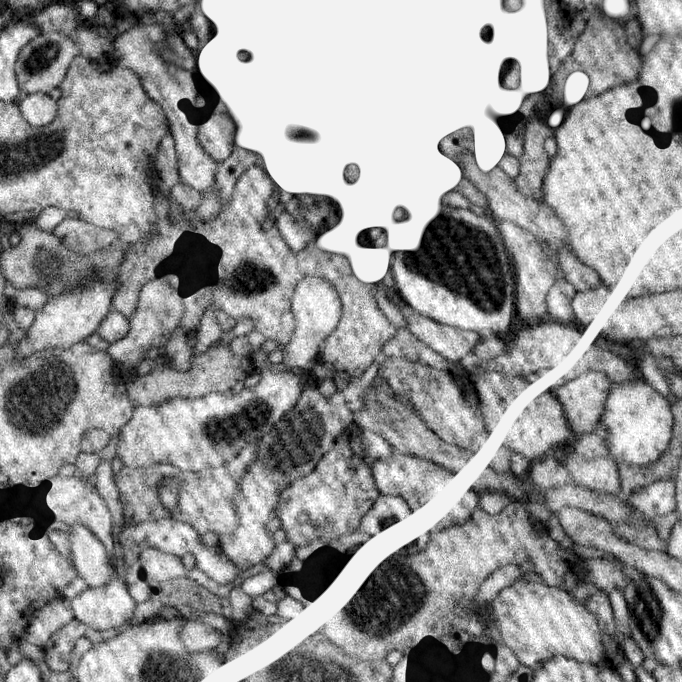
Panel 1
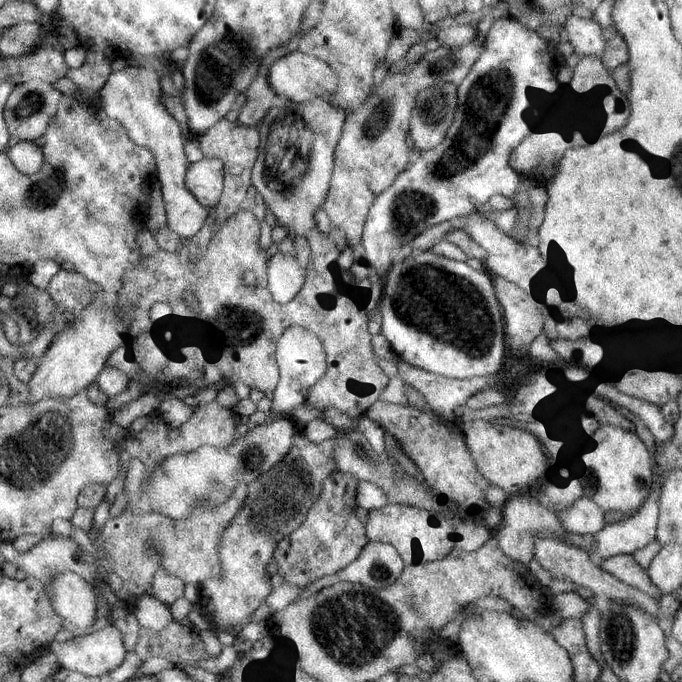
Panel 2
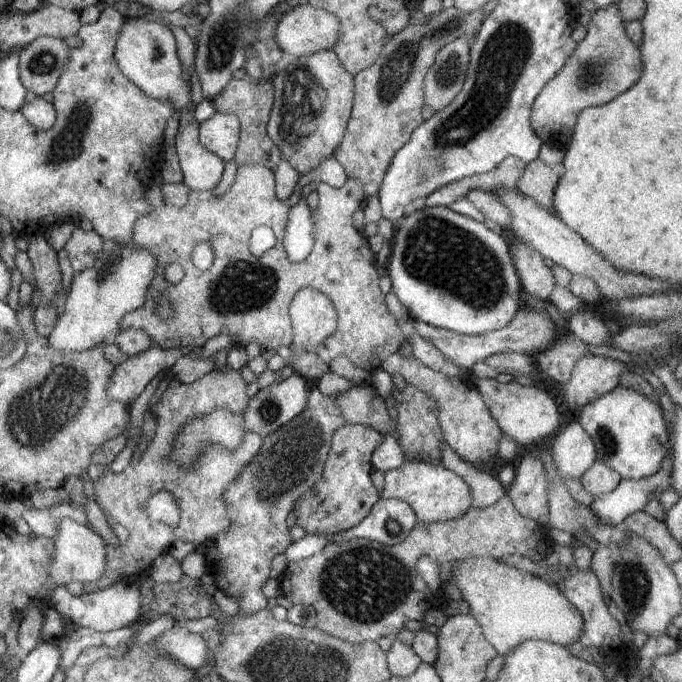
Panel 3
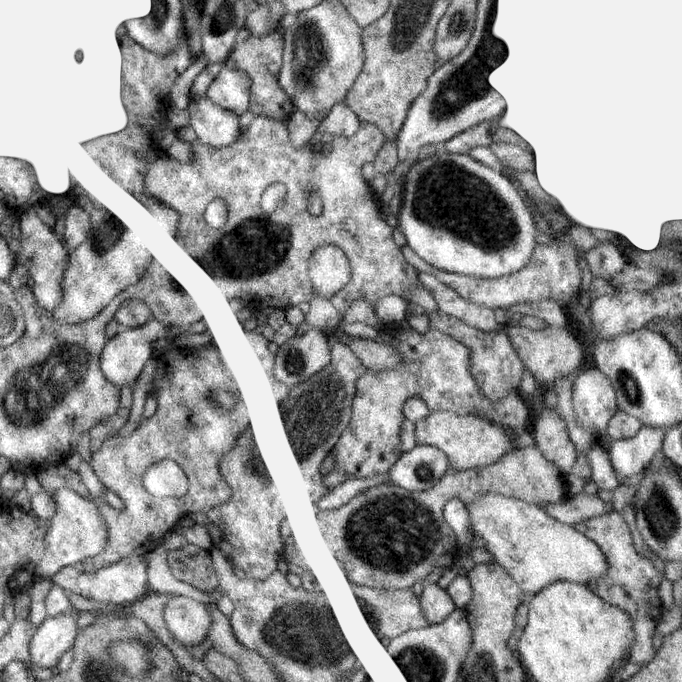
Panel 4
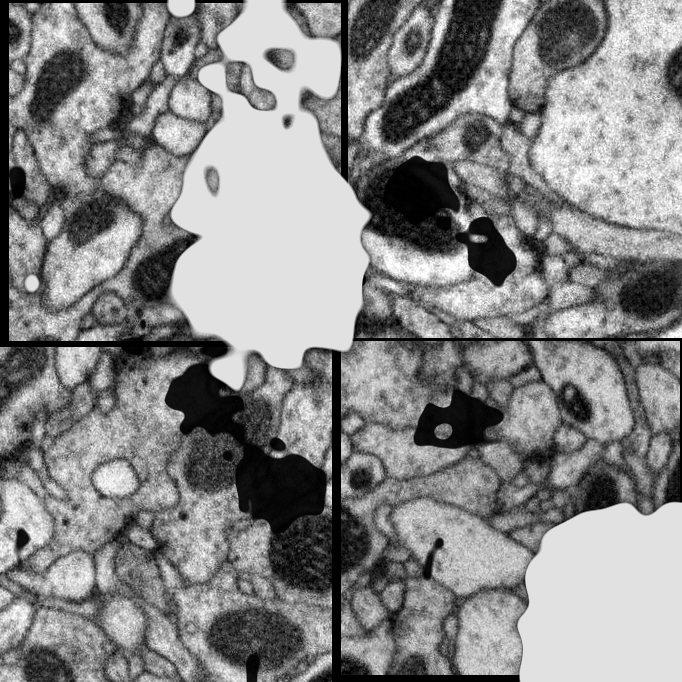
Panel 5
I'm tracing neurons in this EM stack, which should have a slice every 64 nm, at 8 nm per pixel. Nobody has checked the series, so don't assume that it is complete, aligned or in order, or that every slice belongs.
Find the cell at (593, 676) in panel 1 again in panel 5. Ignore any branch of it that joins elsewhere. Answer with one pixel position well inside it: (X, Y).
(502, 645)

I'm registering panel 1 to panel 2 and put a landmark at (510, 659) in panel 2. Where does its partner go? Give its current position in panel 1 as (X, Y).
(535, 626)

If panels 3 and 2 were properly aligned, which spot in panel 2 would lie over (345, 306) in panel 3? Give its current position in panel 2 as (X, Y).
(329, 348)

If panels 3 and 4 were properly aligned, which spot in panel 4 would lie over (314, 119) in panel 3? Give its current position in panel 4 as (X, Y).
(327, 72)

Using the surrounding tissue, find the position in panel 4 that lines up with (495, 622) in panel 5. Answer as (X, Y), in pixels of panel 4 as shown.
(559, 611)

